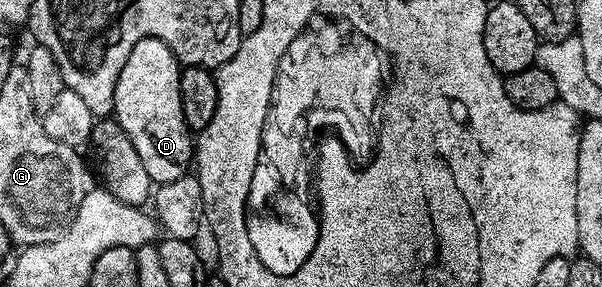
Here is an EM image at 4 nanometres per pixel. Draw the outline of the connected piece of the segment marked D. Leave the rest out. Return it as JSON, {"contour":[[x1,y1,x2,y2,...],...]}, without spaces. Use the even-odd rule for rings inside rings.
{"contour":[[146,37,129,51,115,84,114,120,141,155,141,163,145,163,145,171,156,186,184,177,193,161,193,133,181,111,180,68,180,61,161,39]]}

